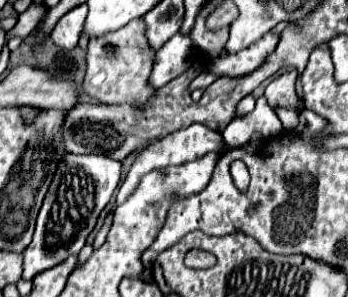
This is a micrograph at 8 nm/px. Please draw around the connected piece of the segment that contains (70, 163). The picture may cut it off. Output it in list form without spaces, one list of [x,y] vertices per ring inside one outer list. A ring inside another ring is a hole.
[[[66,155],[52,179],[50,191],[38,213],[34,239],[24,251],[22,279],[32,281],[38,273],[64,263],[70,255],[78,255],[94,229],[100,211],[108,205],[120,183],[120,163],[106,155]]]

